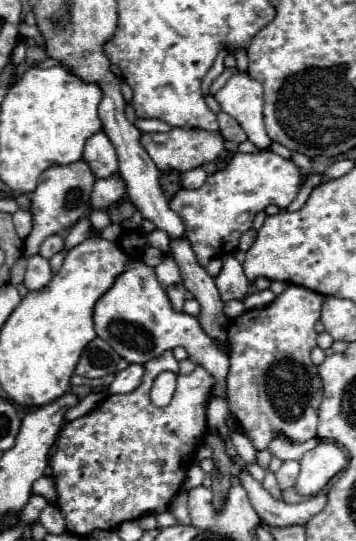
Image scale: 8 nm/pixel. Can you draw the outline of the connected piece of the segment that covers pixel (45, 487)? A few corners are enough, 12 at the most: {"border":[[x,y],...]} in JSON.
{"border":[[40,477],[32,493],[42,495],[48,503],[56,503],[52,477]]}

